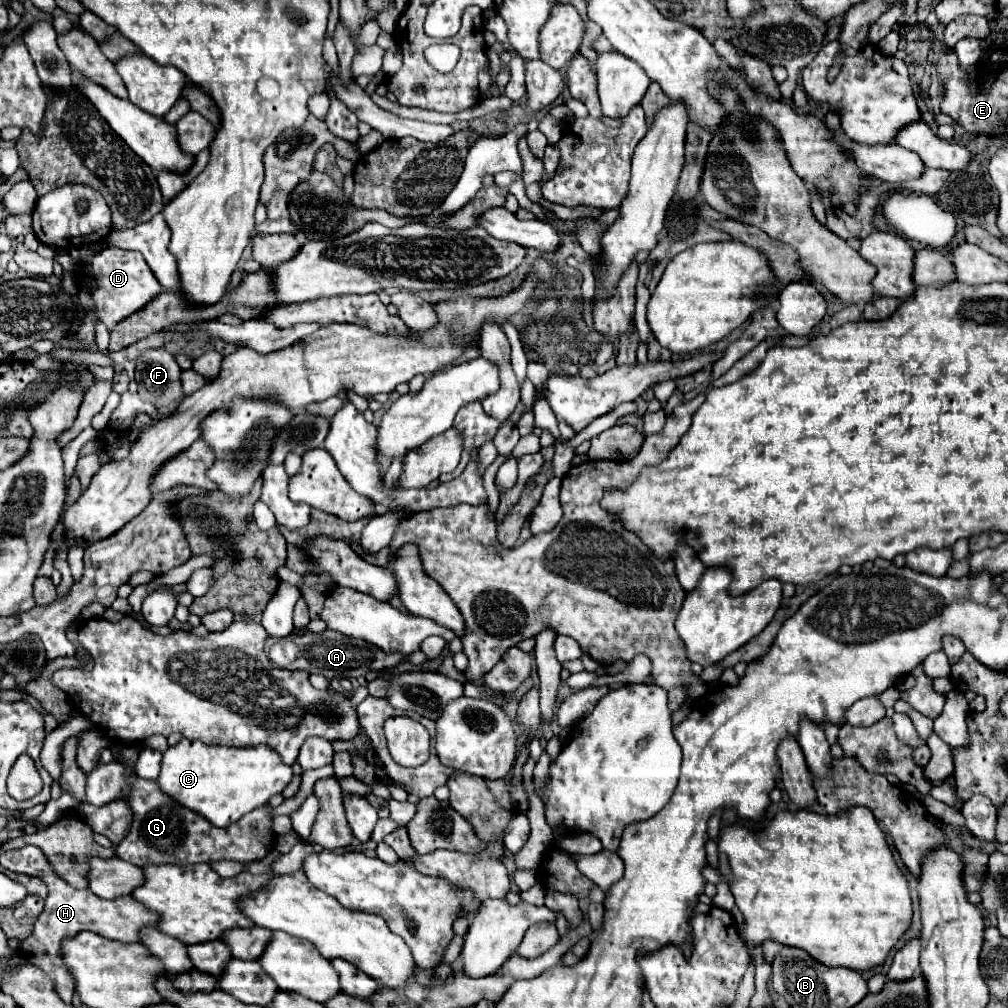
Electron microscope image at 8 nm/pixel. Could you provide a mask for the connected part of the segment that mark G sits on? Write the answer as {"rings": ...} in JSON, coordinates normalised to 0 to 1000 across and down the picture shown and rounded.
{"rings":[[[110,754],[106,758],[98,756],[86,768],[84,780],[86,796],[92,800],[104,800],[110,794],[126,792],[132,802],[132,817],[124,833],[116,839],[116,849],[134,859],[144,857],[193,857],[193,855],[209,855],[209,853],[233,853],[247,855],[259,853],[273,837],[271,825],[271,800],[261,798],[255,804],[243,808],[237,815],[221,821],[211,819],[207,813],[176,800],[170,792],[164,792],[160,784],[156,784],[154,774],[142,774],[136,770],[128,770],[120,756]]]}

